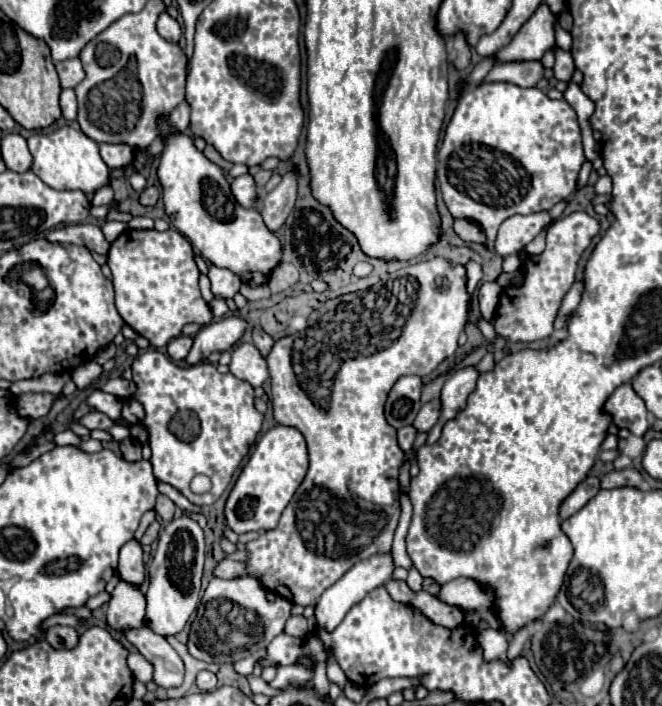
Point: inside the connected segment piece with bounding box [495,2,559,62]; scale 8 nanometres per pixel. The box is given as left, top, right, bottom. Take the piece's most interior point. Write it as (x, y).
(537, 34)

